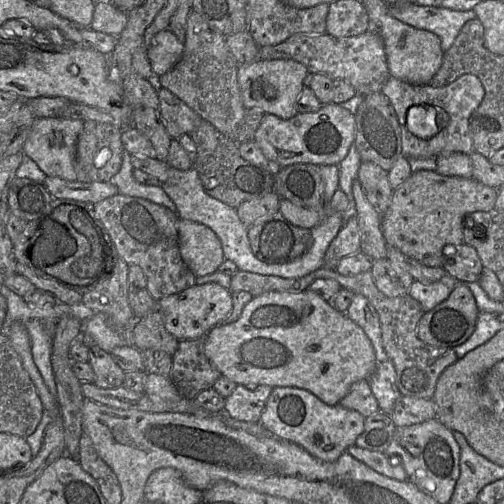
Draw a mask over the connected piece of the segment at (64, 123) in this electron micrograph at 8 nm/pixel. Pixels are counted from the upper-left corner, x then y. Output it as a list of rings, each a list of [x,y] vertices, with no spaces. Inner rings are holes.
[[[36,118],[27,137],[23,153],[33,160],[48,177],[59,177],[67,181],[77,180],[75,161],[78,137],[85,122],[67,118]]]

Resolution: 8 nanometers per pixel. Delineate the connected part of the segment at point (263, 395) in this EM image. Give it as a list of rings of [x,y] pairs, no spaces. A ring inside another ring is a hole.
[[[239,384],[226,397],[224,411],[240,421],[258,422],[272,390],[273,387],[269,385],[250,389]]]

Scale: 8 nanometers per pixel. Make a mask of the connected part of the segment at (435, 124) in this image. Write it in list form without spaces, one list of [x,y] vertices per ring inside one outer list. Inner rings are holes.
[[[414,105],[408,109],[406,124],[415,136],[428,139],[444,127],[444,112],[432,105]]]

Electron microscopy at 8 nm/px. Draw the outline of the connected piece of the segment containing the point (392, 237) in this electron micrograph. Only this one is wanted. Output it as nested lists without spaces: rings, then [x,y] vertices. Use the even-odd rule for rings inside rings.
[[[420,170],[393,191],[391,203],[381,217],[381,229],[387,245],[425,266],[443,269],[444,247],[464,243],[467,215],[476,211],[494,212],[498,189],[474,178],[443,176],[436,171]]]

